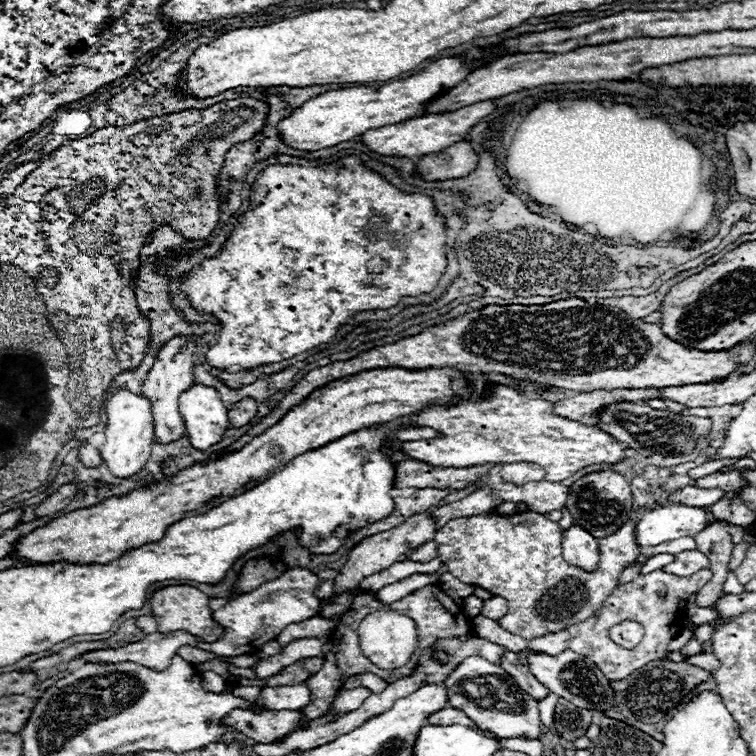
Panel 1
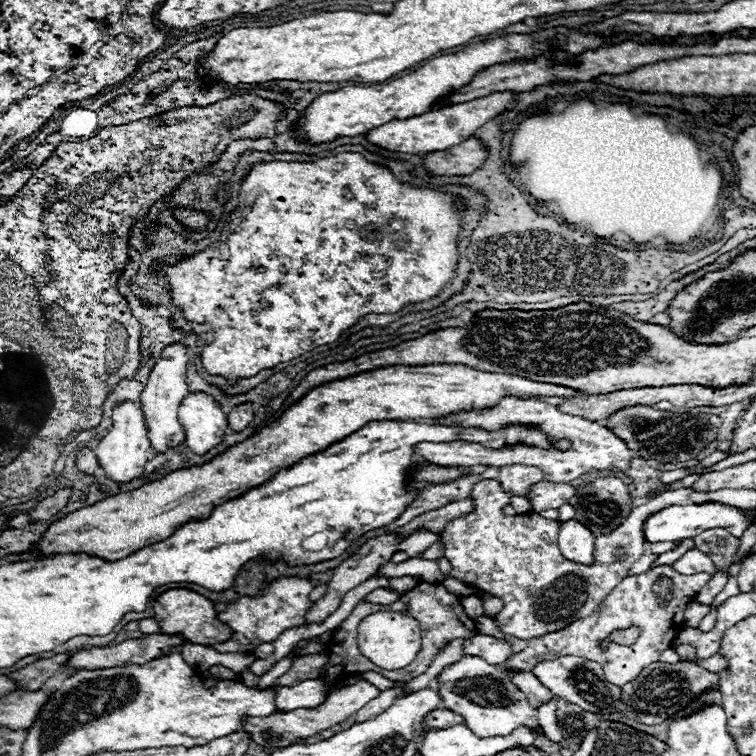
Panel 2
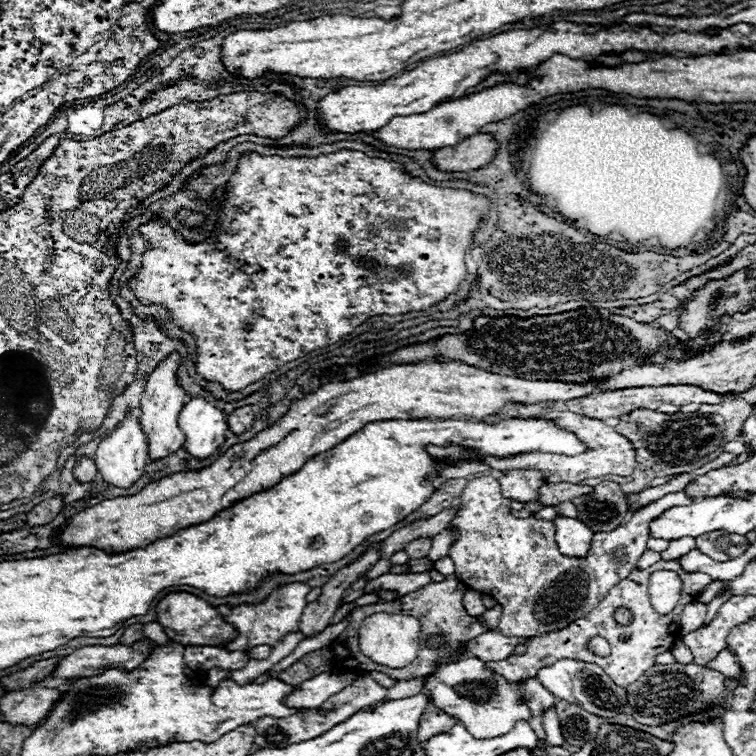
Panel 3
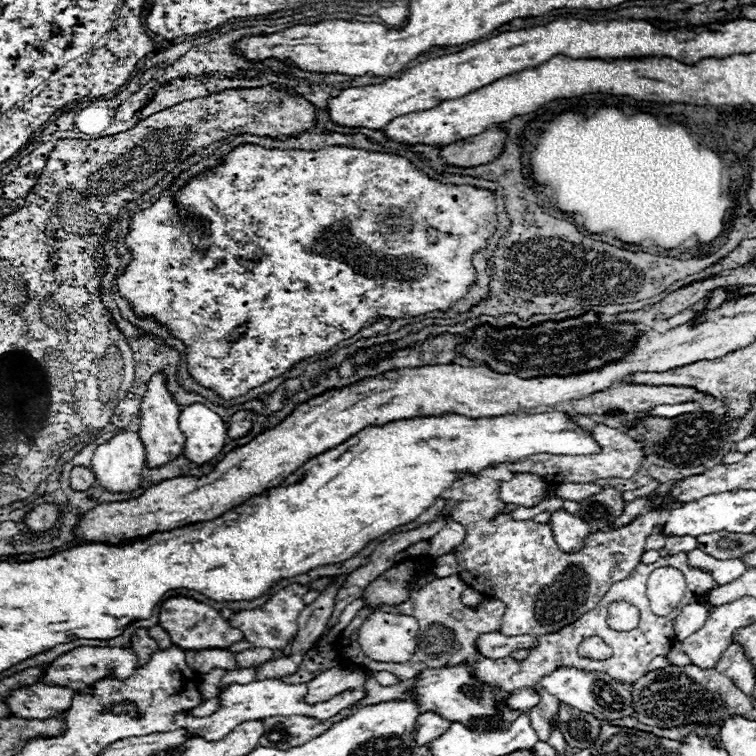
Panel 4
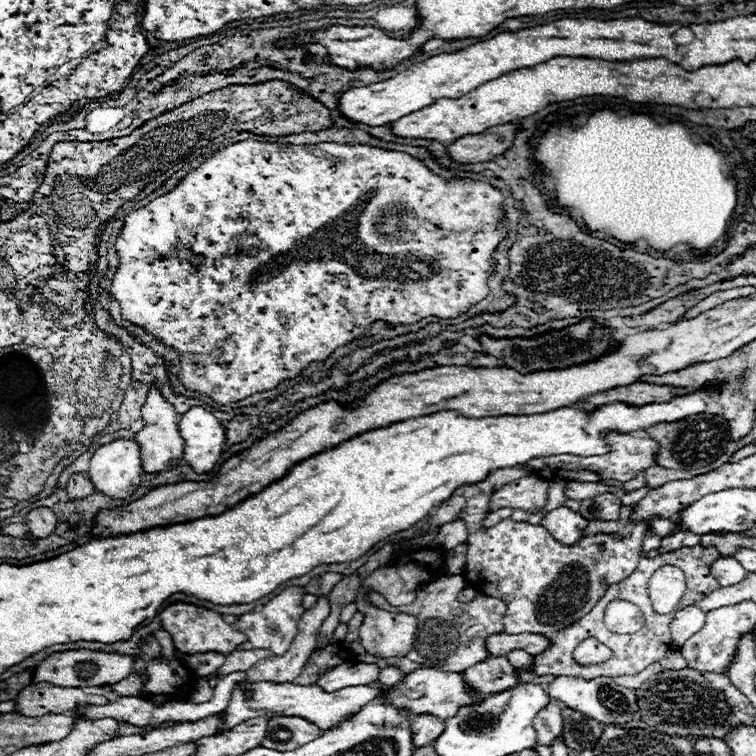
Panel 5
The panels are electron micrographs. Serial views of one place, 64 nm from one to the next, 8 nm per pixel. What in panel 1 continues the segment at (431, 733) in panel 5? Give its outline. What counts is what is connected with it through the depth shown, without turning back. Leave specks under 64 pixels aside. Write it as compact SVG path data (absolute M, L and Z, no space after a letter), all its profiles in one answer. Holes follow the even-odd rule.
M442 708L440 712L434 712L432 716L428 716L428 724L436 724L436 726L448 726L448 724L464 724L470 728L476 728L472 724L472 720L468 720L468 716L464 716L464 712L456 710L456 708Z

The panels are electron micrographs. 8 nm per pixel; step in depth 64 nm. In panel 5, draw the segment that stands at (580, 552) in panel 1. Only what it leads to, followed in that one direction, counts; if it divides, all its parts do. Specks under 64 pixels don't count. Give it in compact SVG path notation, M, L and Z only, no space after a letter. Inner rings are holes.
M562 506L552 512L548 512L540 526L544 526L552 538L556 538L562 544L574 544L576 540L582 538L582 530L588 526L588 520L582 518L578 512Z

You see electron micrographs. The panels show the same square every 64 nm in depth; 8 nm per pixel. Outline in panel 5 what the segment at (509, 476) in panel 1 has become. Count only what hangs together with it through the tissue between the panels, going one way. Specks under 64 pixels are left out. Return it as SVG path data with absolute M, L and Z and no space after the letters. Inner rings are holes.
M524 476L510 484L504 484L500 490L492 494L490 512L498 508L514 508L524 510L528 514L536 514L546 506L548 500L548 482L538 476Z

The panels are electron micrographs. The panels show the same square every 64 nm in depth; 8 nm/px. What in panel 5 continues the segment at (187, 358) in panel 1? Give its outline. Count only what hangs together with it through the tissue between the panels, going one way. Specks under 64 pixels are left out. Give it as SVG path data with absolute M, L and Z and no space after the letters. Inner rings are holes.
M156 388L146 398L146 404L142 406L142 420L146 422L140 432L136 432L134 440L140 444L140 456L142 456L142 470L144 472L164 472L172 470L180 464L184 440L178 432L178 416L174 412L174 406L164 402L164 398L158 394Z

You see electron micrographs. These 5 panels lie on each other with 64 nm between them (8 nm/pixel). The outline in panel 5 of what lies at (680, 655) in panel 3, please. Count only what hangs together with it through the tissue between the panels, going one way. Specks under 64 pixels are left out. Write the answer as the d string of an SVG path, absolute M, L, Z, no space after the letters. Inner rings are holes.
M672 648L668 652L668 656L664 656L664 660L660 660L660 666L662 666L662 670L682 670L682 668L686 668L686 660L680 656L678 648Z

